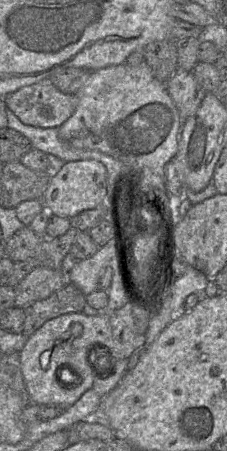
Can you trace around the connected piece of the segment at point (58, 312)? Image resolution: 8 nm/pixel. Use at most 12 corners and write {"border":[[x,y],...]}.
{"border":[[71,283],[23,308],[22,334],[82,312],[86,295]]}

